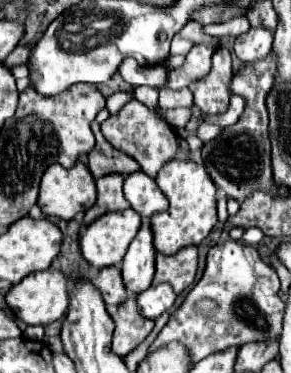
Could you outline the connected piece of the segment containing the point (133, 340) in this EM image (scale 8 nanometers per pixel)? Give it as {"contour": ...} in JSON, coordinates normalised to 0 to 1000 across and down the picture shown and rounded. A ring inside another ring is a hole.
{"contour":[[[464,791],[409,818],[402,839],[388,845],[395,861],[395,898],[388,898],[388,946],[430,957],[450,946],[526,882],[526,861],[478,845],[464,818]]]}

